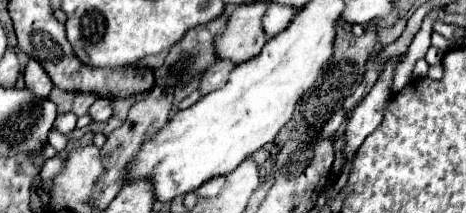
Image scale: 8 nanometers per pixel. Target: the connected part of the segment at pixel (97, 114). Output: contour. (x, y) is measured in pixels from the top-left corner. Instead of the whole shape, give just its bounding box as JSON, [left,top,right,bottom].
[88,99,112,123]

